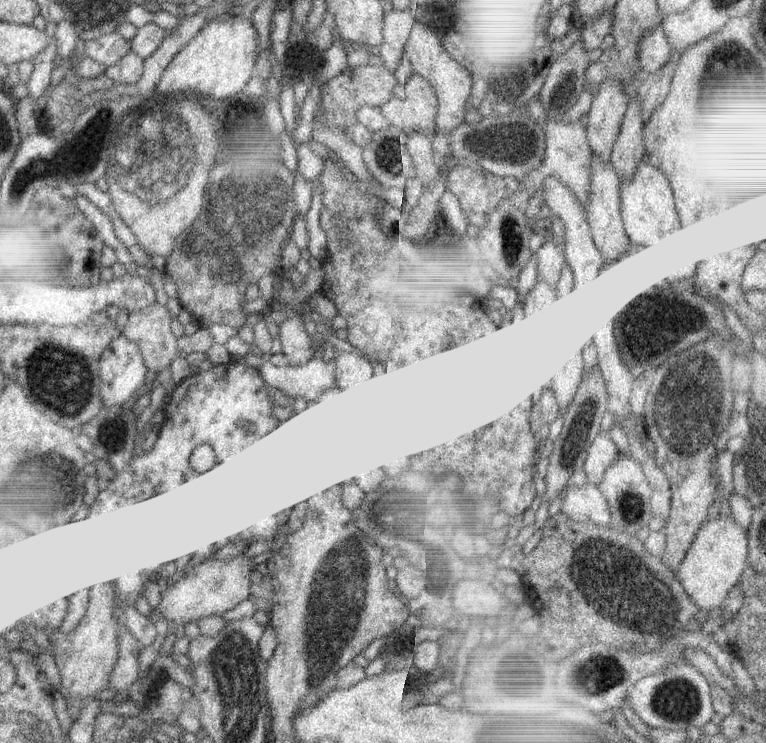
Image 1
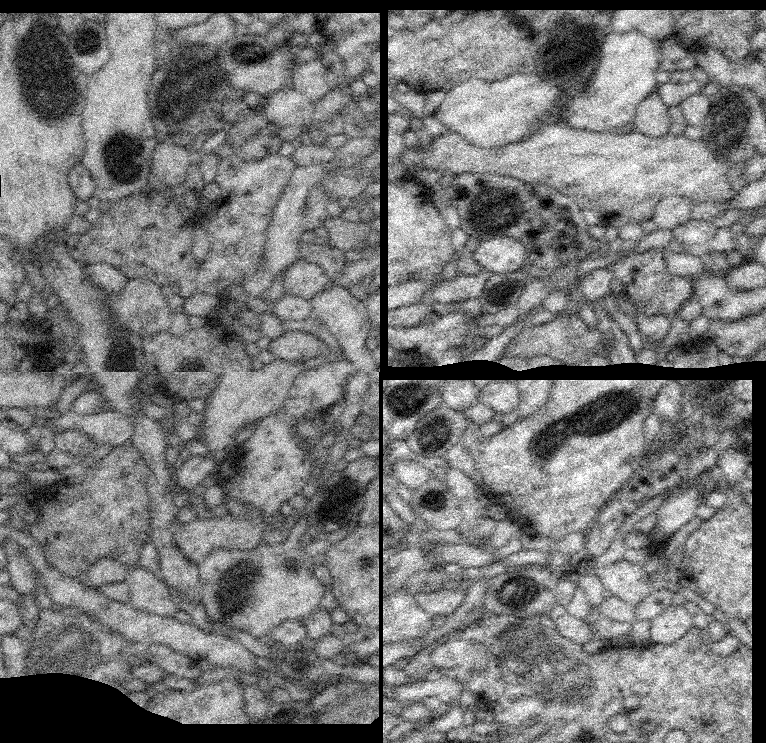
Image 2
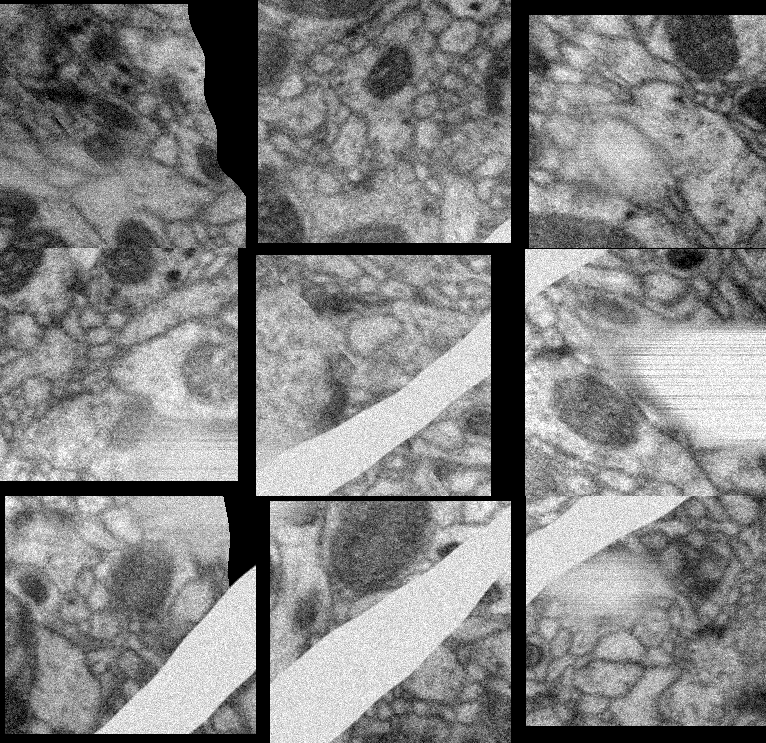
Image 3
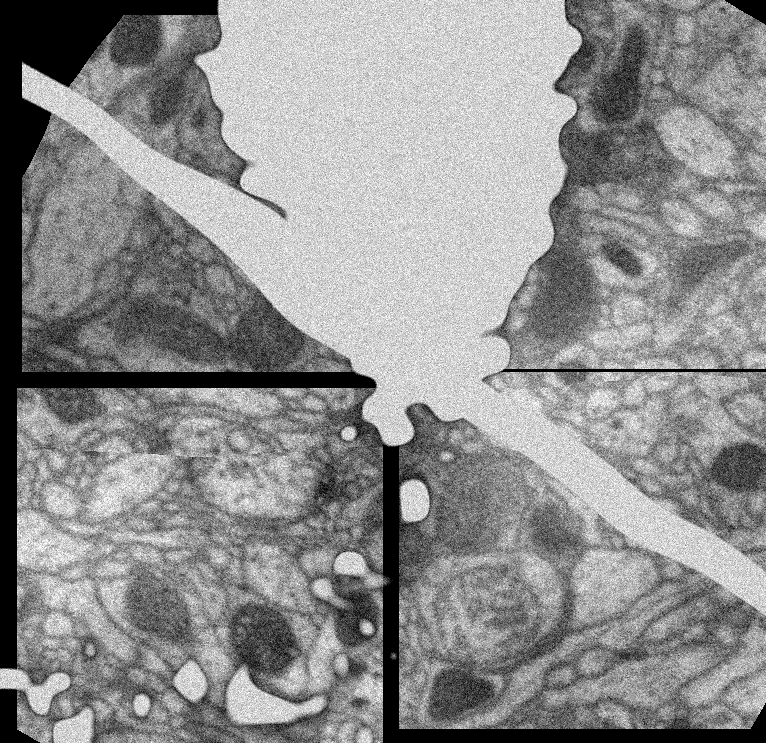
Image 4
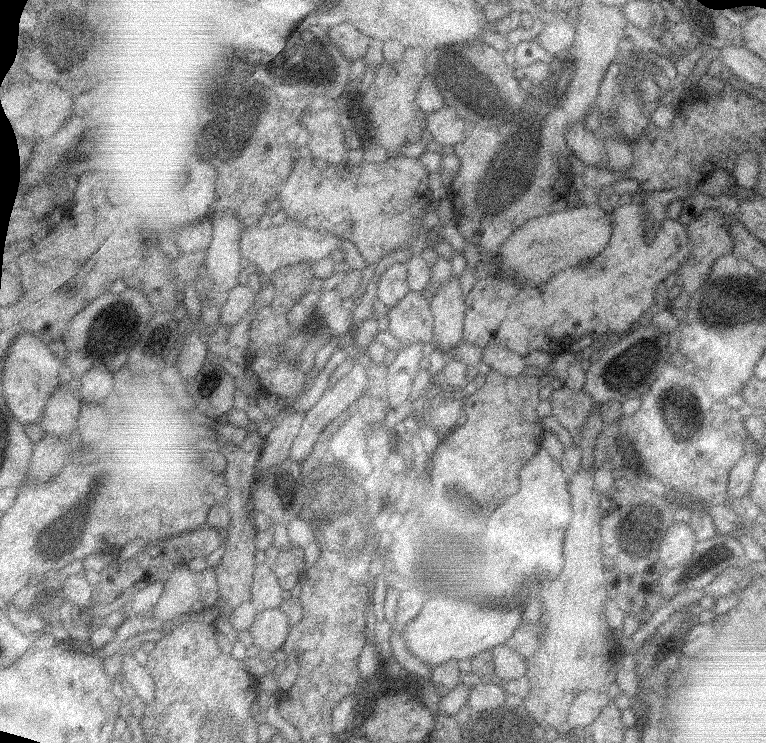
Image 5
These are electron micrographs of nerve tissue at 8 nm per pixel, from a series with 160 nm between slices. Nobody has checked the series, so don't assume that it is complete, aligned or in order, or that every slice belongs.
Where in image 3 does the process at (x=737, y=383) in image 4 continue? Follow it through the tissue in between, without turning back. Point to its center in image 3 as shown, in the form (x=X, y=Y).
(x=614, y=679)

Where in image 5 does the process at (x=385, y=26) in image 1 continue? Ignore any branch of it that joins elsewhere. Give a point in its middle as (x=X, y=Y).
(x=267, y=593)

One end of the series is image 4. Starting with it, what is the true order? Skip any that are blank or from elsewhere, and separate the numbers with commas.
4, 1, 3, 5, 2

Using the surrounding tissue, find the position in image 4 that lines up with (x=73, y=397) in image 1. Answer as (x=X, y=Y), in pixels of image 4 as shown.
(x=241, y=617)

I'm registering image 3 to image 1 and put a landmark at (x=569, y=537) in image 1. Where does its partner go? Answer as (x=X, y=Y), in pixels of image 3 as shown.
(x=419, y=224)

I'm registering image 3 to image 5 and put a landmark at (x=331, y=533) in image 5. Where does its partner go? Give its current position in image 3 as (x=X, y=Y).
(x=543, y=598)

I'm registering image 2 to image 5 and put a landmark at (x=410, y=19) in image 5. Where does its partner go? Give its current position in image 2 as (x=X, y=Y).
(x=55, y=233)

